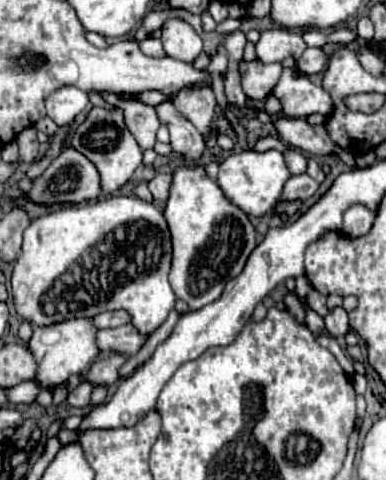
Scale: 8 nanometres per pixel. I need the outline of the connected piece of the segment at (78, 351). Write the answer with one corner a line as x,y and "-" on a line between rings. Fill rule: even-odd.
76,318
76,320
66,320
60,324
50,324
50,326
42,326
42,328
34,328
34,334
28,342
28,350
32,352
38,370
36,370
36,384
40,388
54,388
58,384
62,384
68,376
72,374
80,374
84,370
90,368
92,360
96,360
96,356
100,354
98,346
96,346
96,328
92,324
90,318

